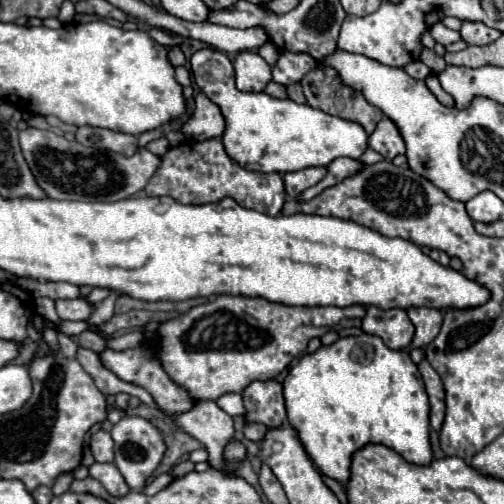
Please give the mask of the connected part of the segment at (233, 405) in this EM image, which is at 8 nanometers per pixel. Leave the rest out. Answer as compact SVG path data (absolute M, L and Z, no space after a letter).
M226 393L222 395L216 405L226 411L228 415L244 415L244 405L242 405L242 397L238 393Z

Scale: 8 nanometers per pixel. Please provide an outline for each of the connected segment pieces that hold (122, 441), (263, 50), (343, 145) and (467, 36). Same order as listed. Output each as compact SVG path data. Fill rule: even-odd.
M124 415L114 425L112 439L114 439L114 453L116 453L114 465L120 467L120 473L126 479L126 483L128 483L130 489L142 491L144 485L146 485L146 479L154 473L154 469L160 465L160 461L164 457L166 445L164 445L162 435L158 433L158 429L150 421L140 419L140 417L128 417L128 415Z
M268 41L268 43L264 43L264 45L260 47L260 55L262 55L262 59L264 59L270 67L274 67L274 65L276 65L276 59L278 59L278 55L280 55L280 51Z
M212 47L196 51L190 57L190 71L192 71L194 81L200 87L200 91L212 103L216 103L220 107L220 111L222 111L222 115L226 119L226 129L222 133L224 149L244 169L260 171L260 173L276 171L276 173L284 175L284 173L300 171L300 169L314 167L314 165L322 165L324 167L336 157L358 159L364 153L364 149L368 147L368 133L358 123L326 115L326 113L322 113L318 109L312 109L310 105L298 105L292 99L274 99L274 97L270 97L266 93L242 93L242 91L238 91L236 85L234 85L232 61L222 51L216 51Z
M462 23L460 35L468 45L488 45L488 43L496 41L502 33L484 23Z

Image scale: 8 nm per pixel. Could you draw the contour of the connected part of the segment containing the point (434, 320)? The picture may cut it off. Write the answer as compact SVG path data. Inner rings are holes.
M420 307L420 309L408 309L408 317L416 327L416 335L412 341L412 347L424 349L438 333L442 327L442 311L438 309L428 309L428 307Z

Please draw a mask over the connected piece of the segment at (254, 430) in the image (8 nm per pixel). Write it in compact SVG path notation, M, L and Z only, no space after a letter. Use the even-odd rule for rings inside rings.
M252 423L252 425L246 425L246 429L244 429L244 437L248 439L248 441L262 441L264 439L264 435L266 435L266 425L262 425L262 423Z

